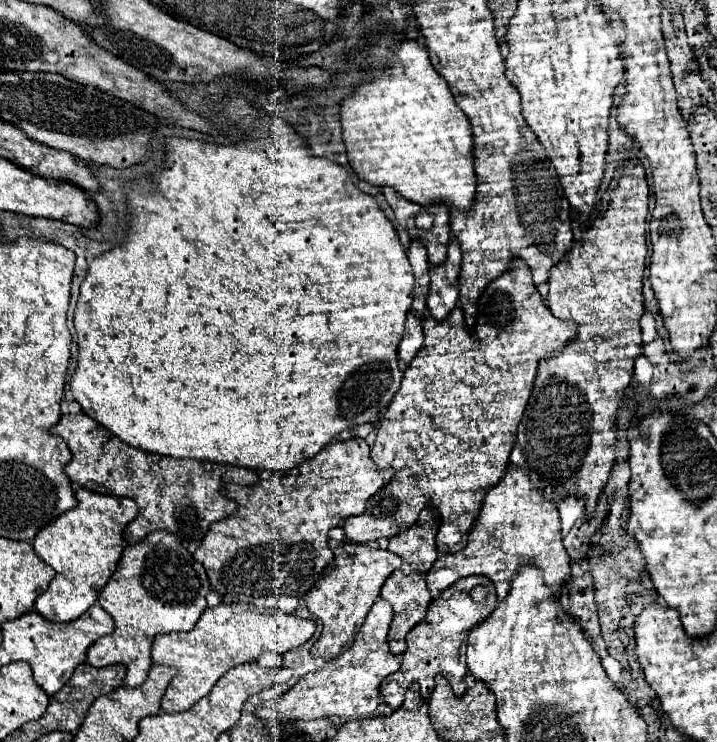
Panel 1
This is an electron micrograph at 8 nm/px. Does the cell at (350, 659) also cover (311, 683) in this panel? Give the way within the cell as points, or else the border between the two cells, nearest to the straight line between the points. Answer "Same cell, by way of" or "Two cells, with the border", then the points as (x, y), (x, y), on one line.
Same cell, by way of (327, 672)

